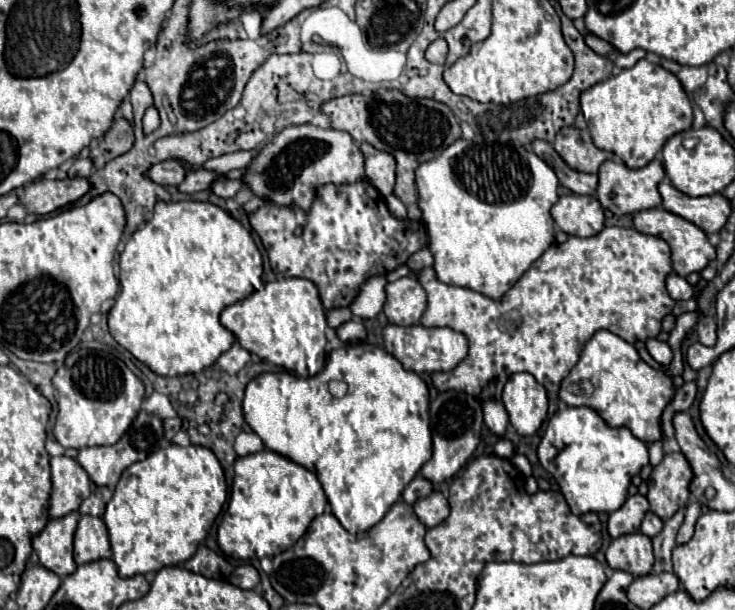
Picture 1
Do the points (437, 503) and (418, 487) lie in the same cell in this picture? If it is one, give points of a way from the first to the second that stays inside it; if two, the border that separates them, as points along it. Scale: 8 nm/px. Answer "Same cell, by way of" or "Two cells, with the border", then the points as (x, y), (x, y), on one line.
Two cells, with the border (412, 505), (416, 501), (419, 501), (419, 498), (426, 498), (427, 496), (429, 496), (429, 494), (431, 494), (431, 492), (434, 491)

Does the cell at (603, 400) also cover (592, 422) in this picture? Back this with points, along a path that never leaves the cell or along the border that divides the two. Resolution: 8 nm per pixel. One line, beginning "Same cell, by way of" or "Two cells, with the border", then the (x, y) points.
Two cells, with the border (563, 406), (588, 406), (595, 410), (611, 428), (628, 428), (639, 440), (649, 443)

